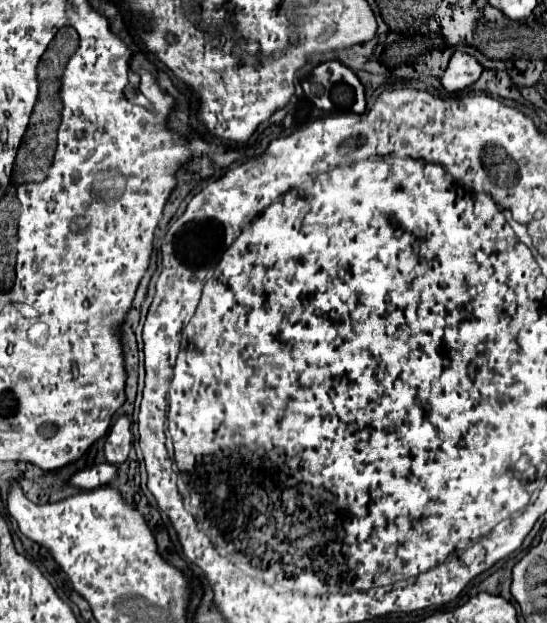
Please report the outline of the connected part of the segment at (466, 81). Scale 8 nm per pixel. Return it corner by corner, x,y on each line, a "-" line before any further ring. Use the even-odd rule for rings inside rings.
455,50
445,74
441,76
441,82
443,82
445,90
449,90
449,92
463,90
465,86
473,84
481,76
481,72
483,72
483,66
477,62
475,56

